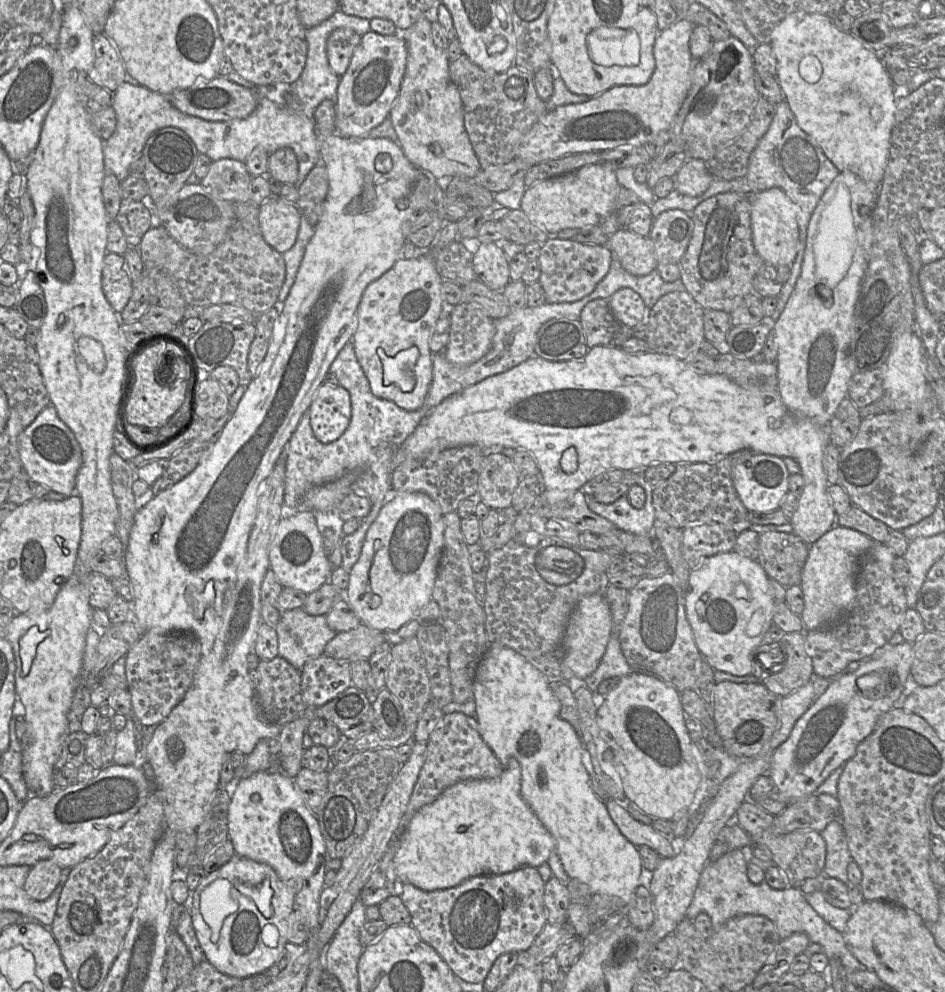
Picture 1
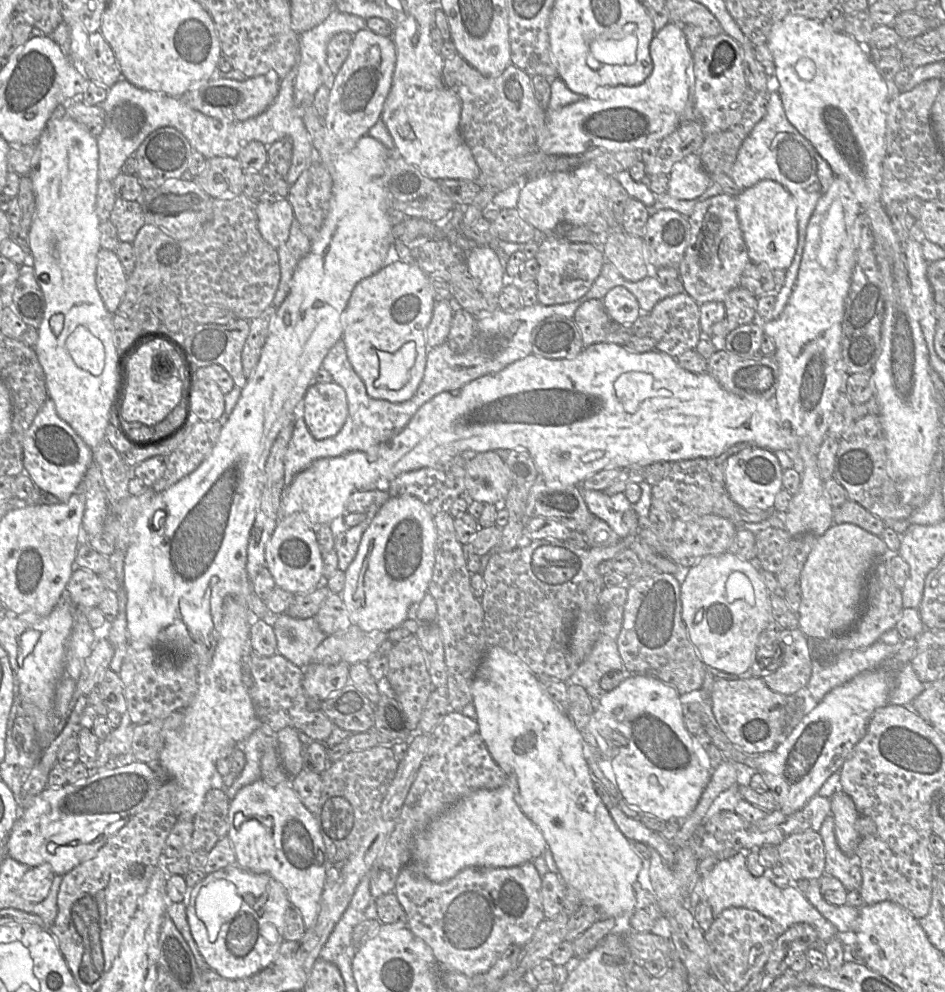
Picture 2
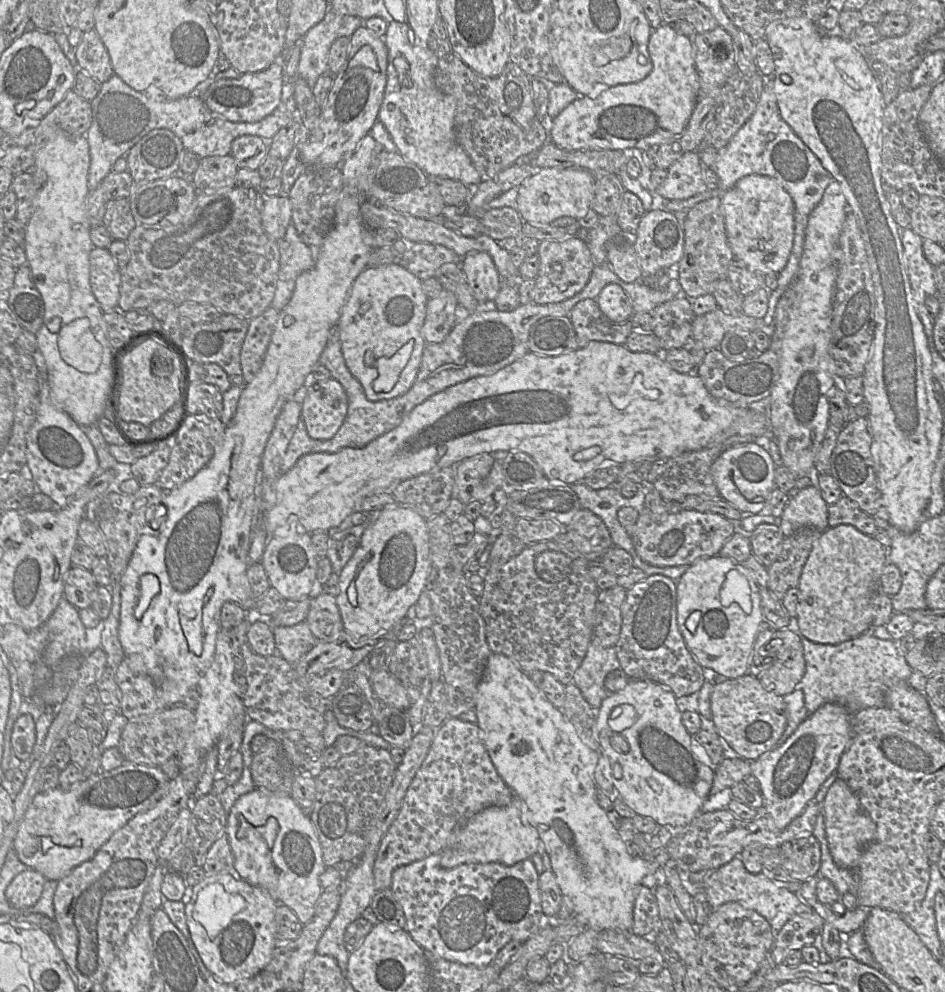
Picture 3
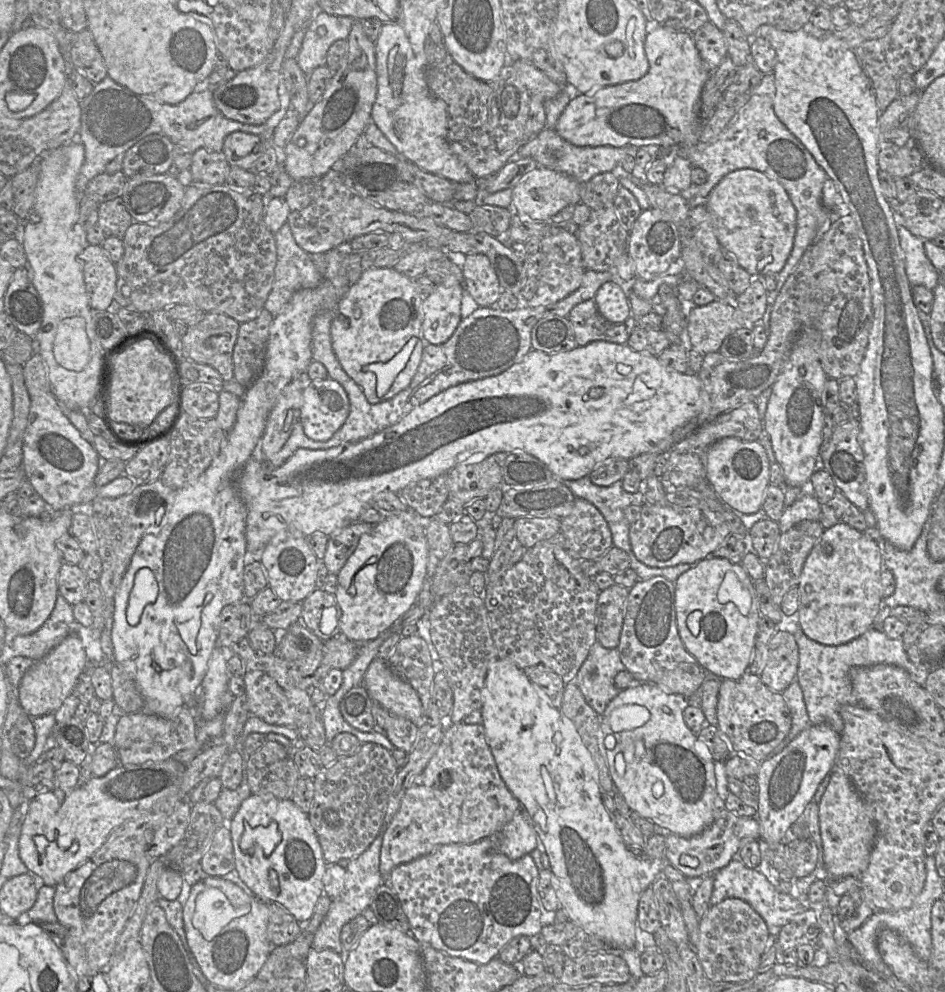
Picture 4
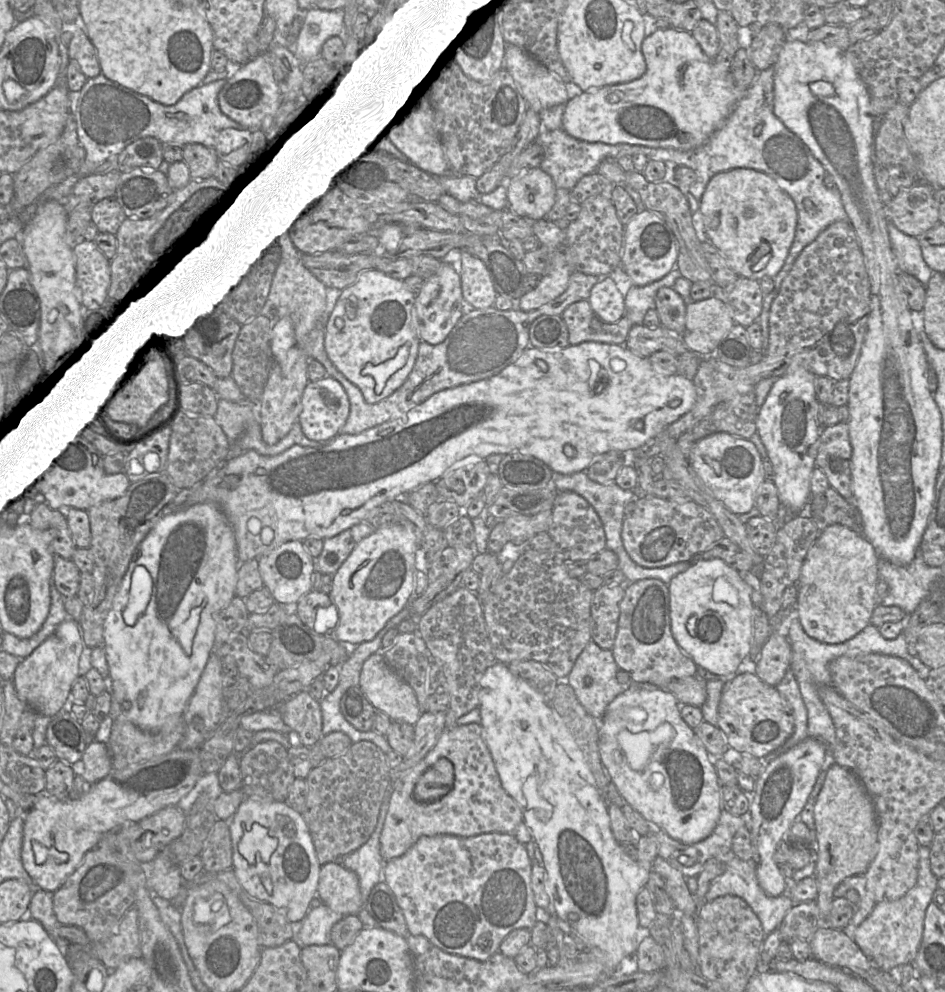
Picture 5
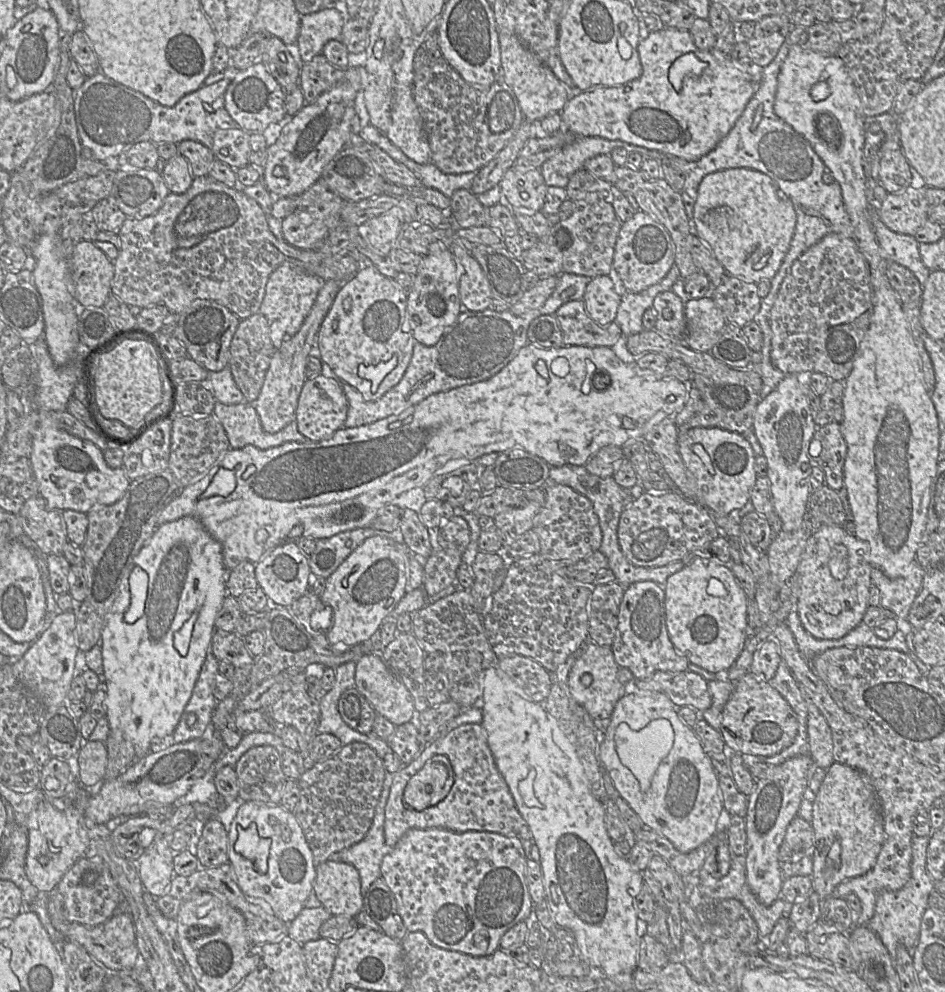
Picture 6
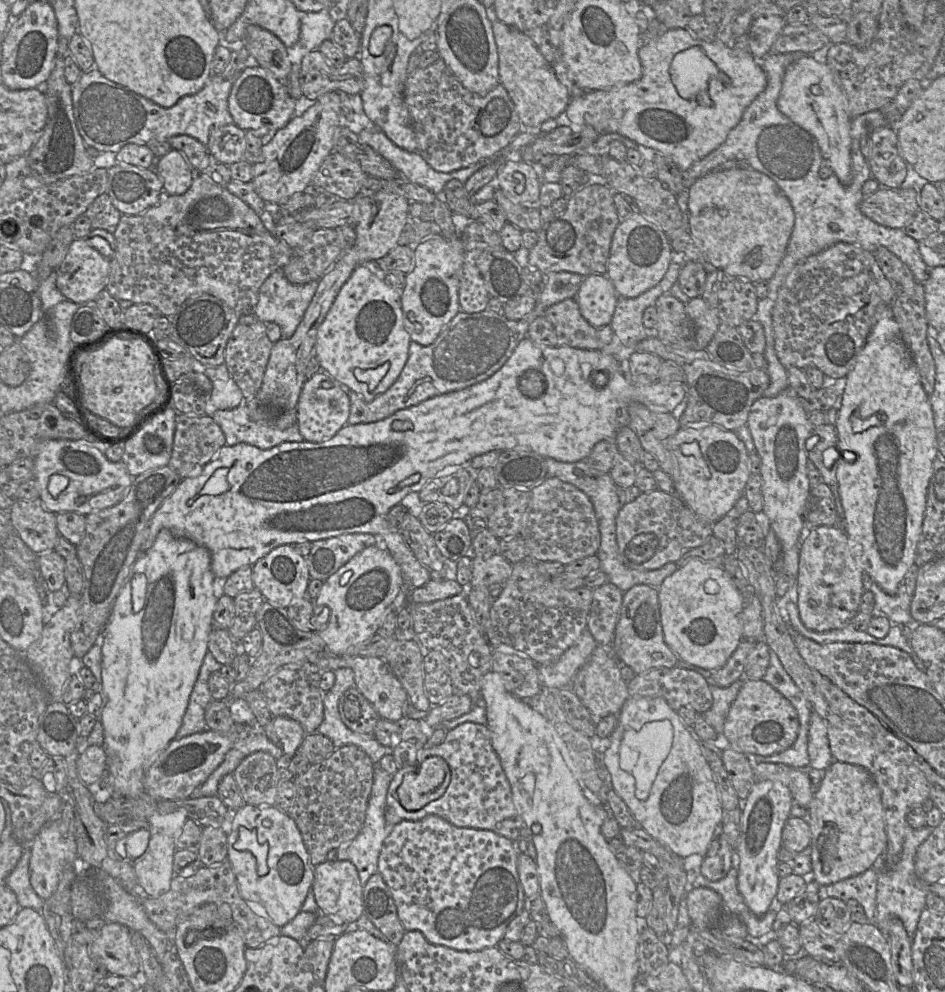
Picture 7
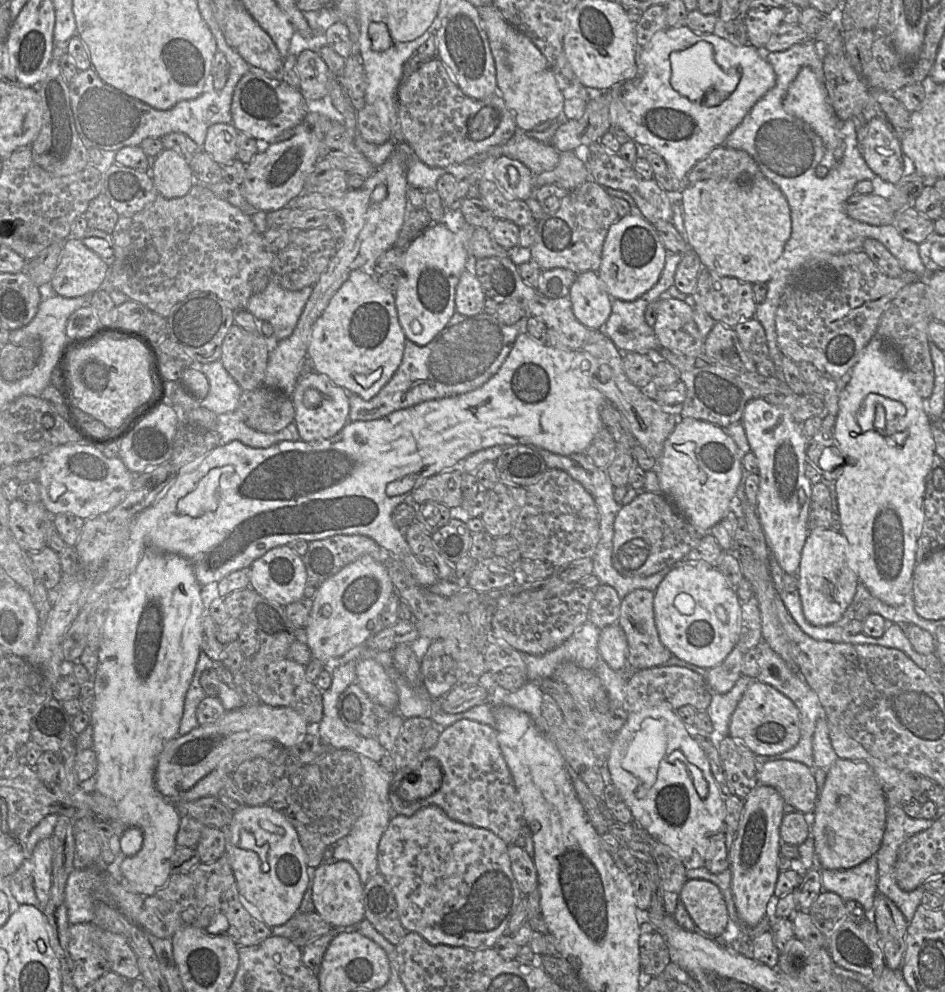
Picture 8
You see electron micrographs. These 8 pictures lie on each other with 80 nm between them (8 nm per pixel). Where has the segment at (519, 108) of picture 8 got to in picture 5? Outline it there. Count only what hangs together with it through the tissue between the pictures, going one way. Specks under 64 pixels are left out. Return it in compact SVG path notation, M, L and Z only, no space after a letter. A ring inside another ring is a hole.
M506 44L503 68L511 74L519 87L522 96L527 102L527 109L531 108L540 114L547 108L566 104L570 100L564 82L520 47Z

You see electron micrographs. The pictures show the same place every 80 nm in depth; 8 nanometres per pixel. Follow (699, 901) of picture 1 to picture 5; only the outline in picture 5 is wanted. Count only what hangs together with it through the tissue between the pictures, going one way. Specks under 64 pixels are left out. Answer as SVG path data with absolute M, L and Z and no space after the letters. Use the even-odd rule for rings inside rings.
M733 855L727 858L725 871L715 879L706 893L704 901L710 902L725 895L734 895L742 898L759 918L765 935L777 929L788 911L795 905L788 894L782 894L777 897L768 895L758 883L755 862L744 861Z

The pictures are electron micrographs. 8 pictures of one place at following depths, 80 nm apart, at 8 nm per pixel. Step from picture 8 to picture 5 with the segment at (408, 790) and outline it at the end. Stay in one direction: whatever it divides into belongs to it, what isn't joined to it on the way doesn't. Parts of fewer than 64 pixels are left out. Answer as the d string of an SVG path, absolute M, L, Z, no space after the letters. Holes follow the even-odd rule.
M445 757L439 758L418 779L413 796L418 802L433 802L446 795L454 783L454 768Z

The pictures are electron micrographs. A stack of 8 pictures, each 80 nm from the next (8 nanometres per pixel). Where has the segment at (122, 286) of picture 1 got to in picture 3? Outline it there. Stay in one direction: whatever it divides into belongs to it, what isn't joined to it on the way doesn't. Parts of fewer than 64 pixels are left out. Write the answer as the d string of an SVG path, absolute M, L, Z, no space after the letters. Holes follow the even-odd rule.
M94 247L90 252L90 285L103 313L118 306L121 269L107 248Z

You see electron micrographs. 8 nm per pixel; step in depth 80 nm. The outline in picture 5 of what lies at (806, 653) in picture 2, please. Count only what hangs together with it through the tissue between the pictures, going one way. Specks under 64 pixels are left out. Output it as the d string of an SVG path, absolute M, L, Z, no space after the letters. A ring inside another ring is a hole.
M773 632L763 644L755 664L755 674L775 687L790 669L792 648L787 637Z

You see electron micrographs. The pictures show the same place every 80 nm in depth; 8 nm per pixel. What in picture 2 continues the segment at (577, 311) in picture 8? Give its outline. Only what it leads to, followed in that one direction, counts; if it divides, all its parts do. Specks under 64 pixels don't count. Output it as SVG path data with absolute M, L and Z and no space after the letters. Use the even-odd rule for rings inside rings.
M623 286L609 290L602 301L610 318L621 325L631 325L642 314L636 297Z

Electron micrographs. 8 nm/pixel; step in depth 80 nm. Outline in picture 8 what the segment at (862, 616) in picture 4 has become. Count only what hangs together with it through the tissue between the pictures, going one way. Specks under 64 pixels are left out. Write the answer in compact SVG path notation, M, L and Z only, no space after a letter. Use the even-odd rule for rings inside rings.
M815 528L808 532L797 578L803 614L810 624L825 626L843 616L853 601L860 580L847 559L847 539L842 532L831 528Z

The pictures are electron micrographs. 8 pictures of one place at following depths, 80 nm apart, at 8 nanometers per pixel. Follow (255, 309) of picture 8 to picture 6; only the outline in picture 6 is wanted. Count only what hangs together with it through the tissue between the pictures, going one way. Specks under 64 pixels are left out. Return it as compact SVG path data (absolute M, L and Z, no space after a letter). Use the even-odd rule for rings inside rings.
M284 262L269 276L259 313L269 322L279 321L286 336L293 336L301 328L324 283L325 280L321 277L307 273L296 264Z

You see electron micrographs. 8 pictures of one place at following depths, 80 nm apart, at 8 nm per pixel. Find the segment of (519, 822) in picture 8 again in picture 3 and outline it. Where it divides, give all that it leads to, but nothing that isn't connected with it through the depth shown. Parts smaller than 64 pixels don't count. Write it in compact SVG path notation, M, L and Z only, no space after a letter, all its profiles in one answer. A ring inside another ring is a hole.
M449 717L436 729L428 754L407 789L401 809L381 839L373 867L376 891L390 888L392 873L397 867L442 852L453 845L456 833L478 812L487 807L507 806L513 800L513 792L491 762L478 725L459 717Z

